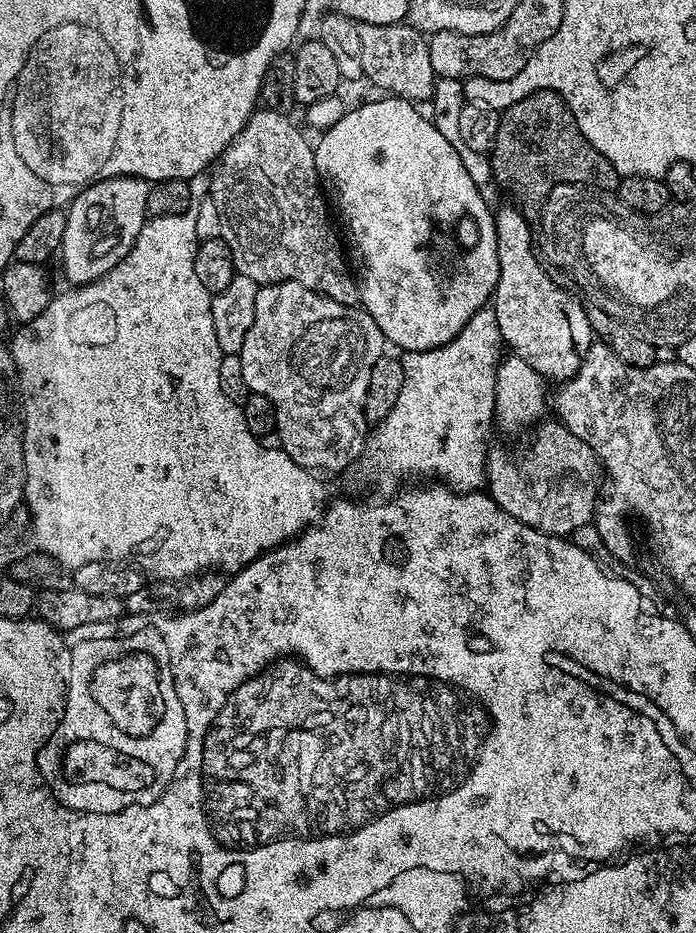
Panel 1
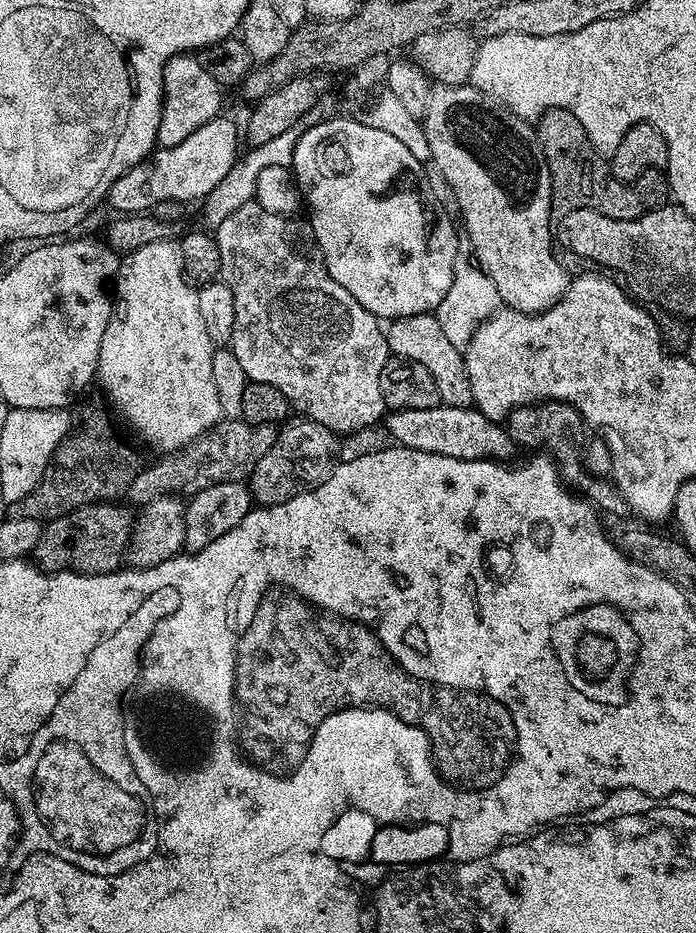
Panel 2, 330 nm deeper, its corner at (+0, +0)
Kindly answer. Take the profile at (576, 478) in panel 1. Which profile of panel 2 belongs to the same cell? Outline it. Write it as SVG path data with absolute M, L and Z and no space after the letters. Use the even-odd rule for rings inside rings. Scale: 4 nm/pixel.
M435 315L407 316L401 320L391 321L387 325L386 335L388 337L388 351L393 357L401 360L422 362L422 366L426 366L426 370L430 370L430 375L434 377L434 383L438 385L438 394L443 403L453 404L455 408L462 408L472 404L472 391L470 390L470 382L466 374L466 366L464 365L461 349L456 348L446 339L446 334L442 330L442 326L438 326Z

